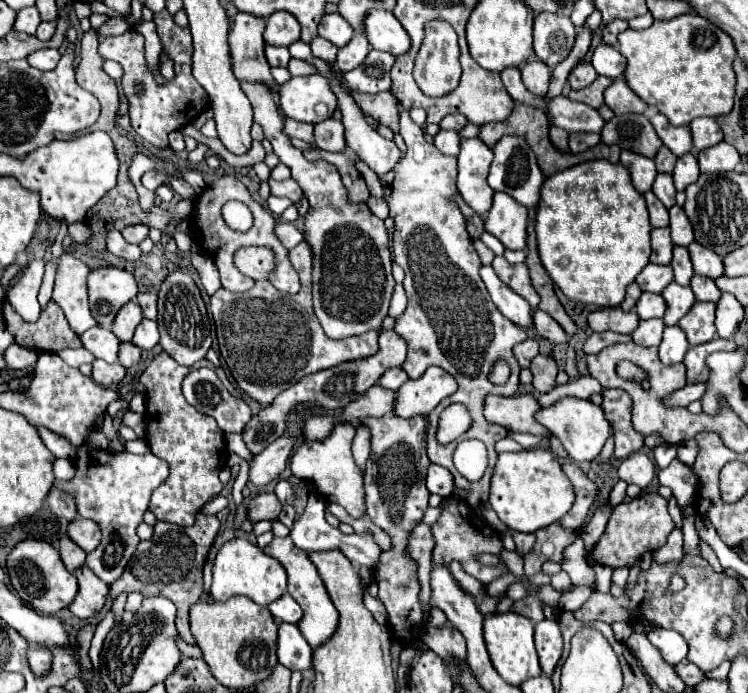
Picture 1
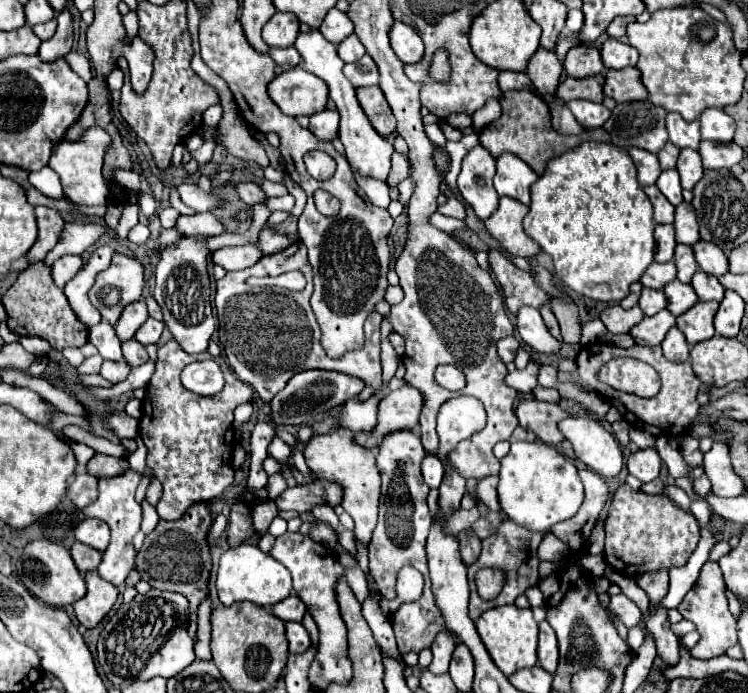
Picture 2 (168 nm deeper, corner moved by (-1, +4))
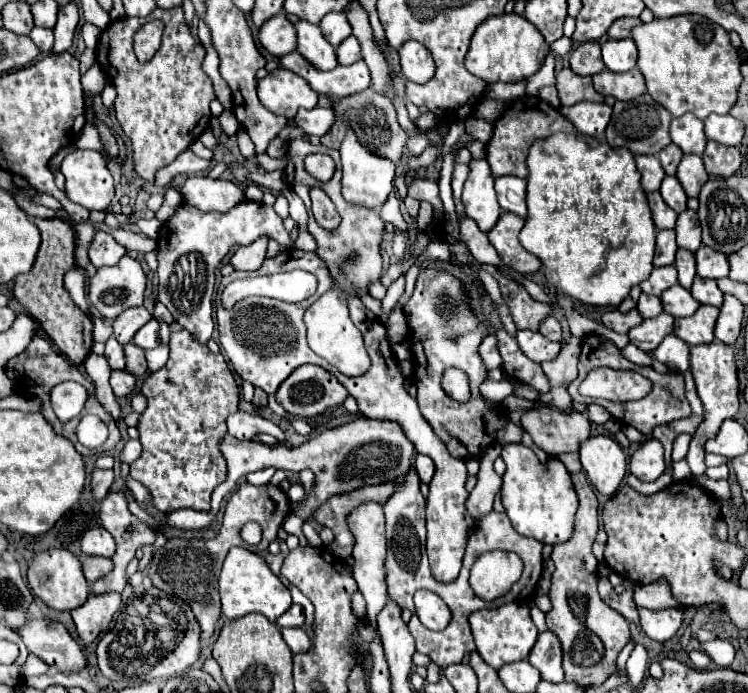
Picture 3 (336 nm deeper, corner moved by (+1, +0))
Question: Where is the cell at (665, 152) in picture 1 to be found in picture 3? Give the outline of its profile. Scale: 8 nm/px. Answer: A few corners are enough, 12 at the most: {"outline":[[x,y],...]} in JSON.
{"outline":[[675,143],[659,151],[665,173],[675,175],[677,165],[683,157]]}

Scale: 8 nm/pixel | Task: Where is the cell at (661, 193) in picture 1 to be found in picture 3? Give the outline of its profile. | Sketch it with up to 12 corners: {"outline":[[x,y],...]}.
{"outline":[[665,177],[659,191],[675,213],[687,209],[677,177]]}

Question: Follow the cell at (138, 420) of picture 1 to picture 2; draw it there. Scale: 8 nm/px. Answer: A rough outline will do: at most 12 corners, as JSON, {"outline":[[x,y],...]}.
{"outline":[[125,411],[109,417],[119,439],[137,437],[139,421]]}

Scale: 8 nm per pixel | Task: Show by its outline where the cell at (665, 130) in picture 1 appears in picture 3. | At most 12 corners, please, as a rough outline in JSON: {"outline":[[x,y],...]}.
{"outline":[[691,117],[671,121],[671,139],[683,153],[705,151],[703,121]]}

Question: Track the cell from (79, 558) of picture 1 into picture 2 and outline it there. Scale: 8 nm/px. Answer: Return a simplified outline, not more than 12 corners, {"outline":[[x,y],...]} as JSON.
{"outline":[[73,543],[71,557],[81,573],[97,569],[101,551]]}

